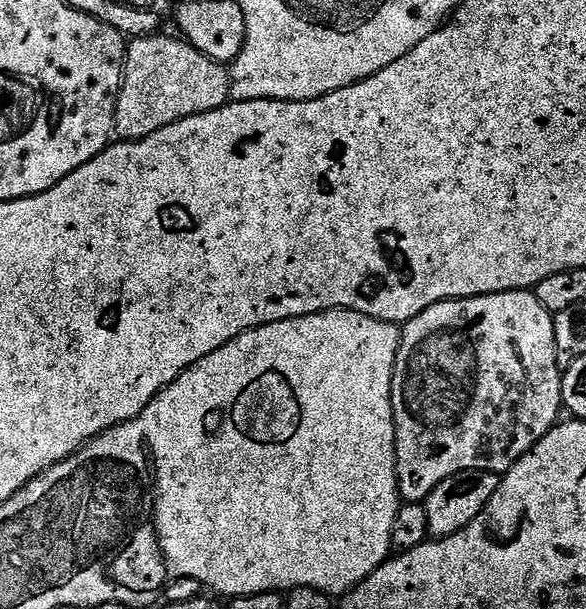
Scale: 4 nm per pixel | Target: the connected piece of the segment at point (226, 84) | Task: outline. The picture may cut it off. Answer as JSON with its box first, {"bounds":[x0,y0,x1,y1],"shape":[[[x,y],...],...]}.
{"bounds":[114,35,230,141],"shape":[[[162,35],[131,39],[126,49],[122,88],[118,92],[118,107],[114,109],[114,131],[123,141],[142,140],[164,126],[189,116],[211,112],[230,100],[230,74],[223,65],[200,54],[200,50],[187,44],[185,39],[173,40],[170,36]]]}

